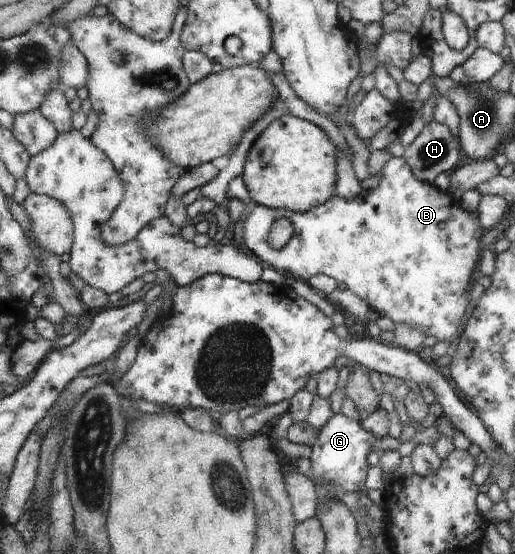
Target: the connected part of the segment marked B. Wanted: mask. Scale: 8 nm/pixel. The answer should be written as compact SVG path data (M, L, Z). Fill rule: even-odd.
M392 156L378 176L381 181L378 189L362 191L350 199L335 193L326 203L304 213L255 204L244 223L244 243L259 261L266 261L294 279L305 281L318 274L332 276L364 299L380 316L387 315L396 324L417 327L425 337L432 335L438 342L452 342L458 335L460 320L470 301L473 287L470 277L476 263L480 263L478 248L484 240L477 211L464 210L448 190L441 191L433 184L416 179L403 157ZM281 217L292 222L294 233L281 250L276 250L269 244L267 235L272 224Z

